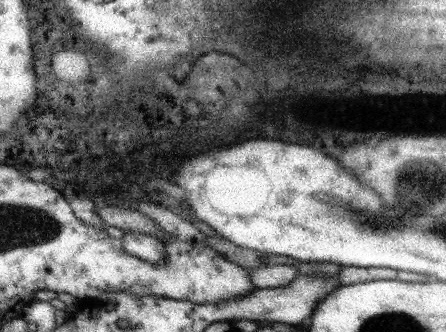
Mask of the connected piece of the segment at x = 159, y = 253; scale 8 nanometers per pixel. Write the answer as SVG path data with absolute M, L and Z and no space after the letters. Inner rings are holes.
M124 230L122 244L128 254L137 256L145 262L151 264L165 264L167 262L168 253L166 253L164 242L150 236L150 234Z

